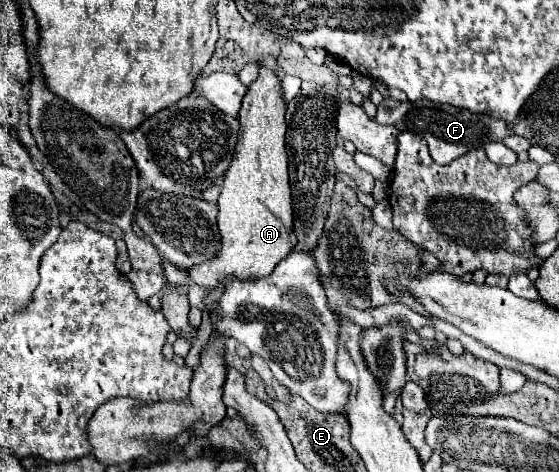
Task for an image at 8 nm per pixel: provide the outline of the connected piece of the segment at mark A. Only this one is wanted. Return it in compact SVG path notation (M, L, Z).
M263 67L259 79L243 97L239 113L241 131L233 161L223 177L217 223L221 229L221 251L215 259L187 271L191 281L203 289L215 289L219 281L257 279L269 275L297 243L293 233L293 201L287 177L285 153L285 103L281 99L277 71Z

